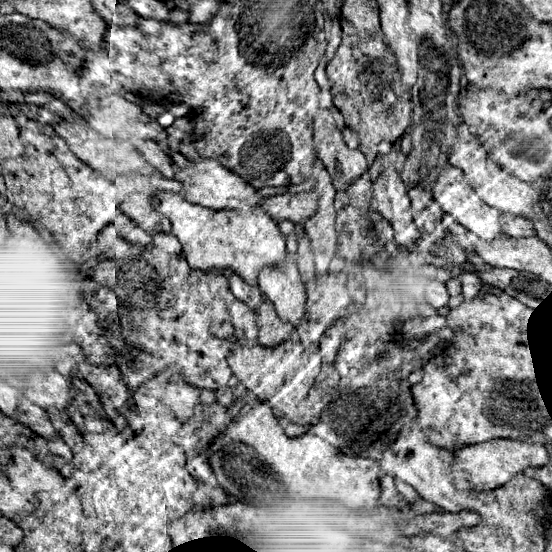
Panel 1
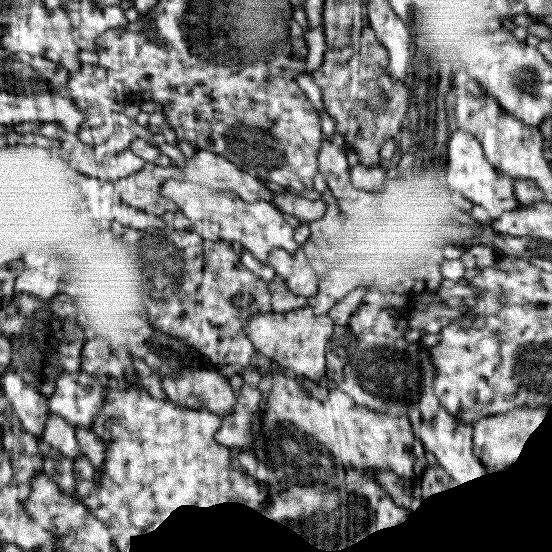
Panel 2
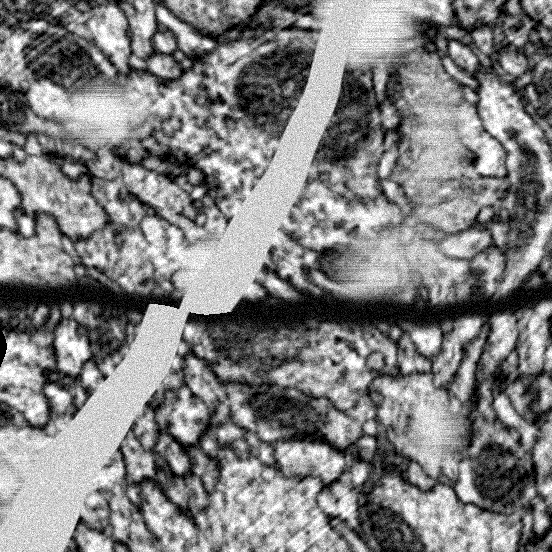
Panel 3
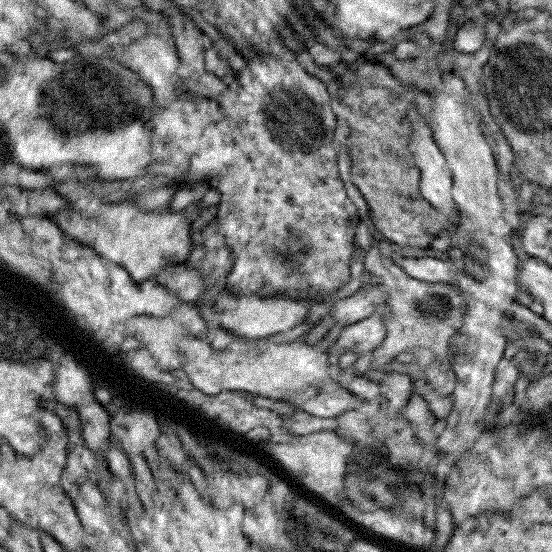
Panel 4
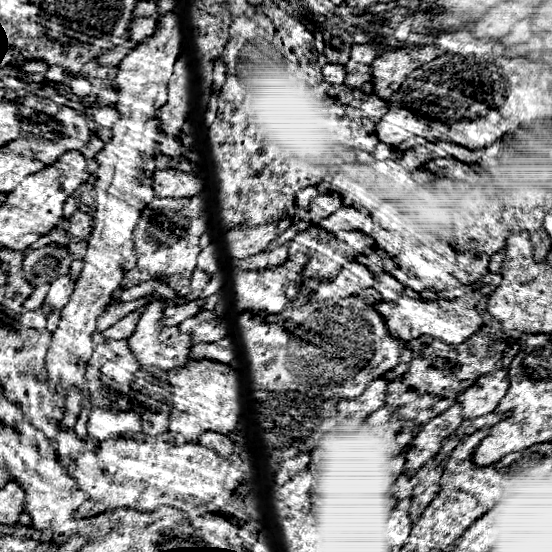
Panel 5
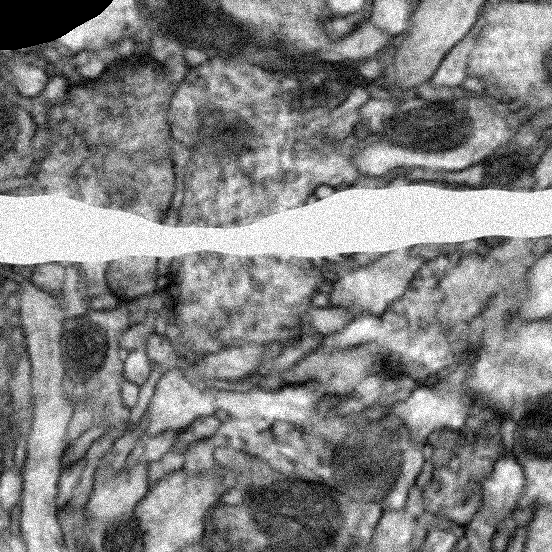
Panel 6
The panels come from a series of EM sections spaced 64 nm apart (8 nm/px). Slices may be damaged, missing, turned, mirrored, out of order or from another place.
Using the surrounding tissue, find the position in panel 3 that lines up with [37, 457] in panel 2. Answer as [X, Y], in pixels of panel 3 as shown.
[144, 456]

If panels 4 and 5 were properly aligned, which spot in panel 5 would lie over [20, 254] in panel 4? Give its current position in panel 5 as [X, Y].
[479, 214]

